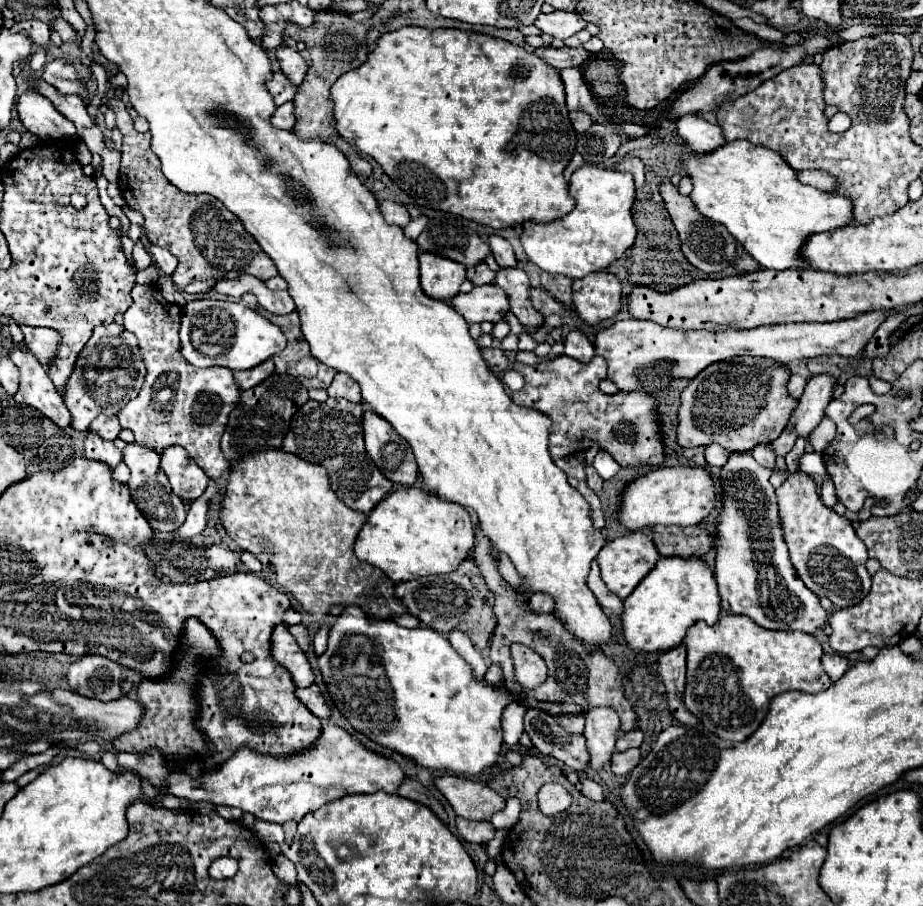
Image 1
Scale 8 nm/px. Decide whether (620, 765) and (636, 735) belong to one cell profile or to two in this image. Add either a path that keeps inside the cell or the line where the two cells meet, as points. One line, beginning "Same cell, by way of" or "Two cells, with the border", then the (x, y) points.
Two cells, with the border (616, 749), (618, 749), (619, 751), (624, 751), (630, 748), (639, 748)

